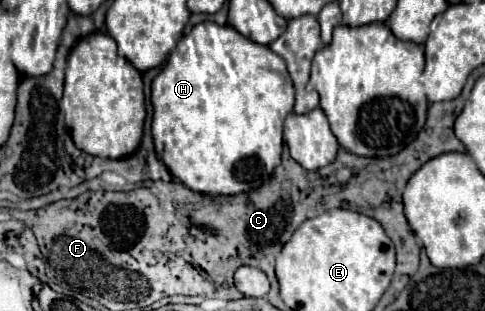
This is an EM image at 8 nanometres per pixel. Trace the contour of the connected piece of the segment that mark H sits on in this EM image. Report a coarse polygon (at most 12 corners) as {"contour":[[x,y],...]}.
{"contour":[[203,21],[151,83],[157,157],[207,195],[263,185],[285,61]]}

